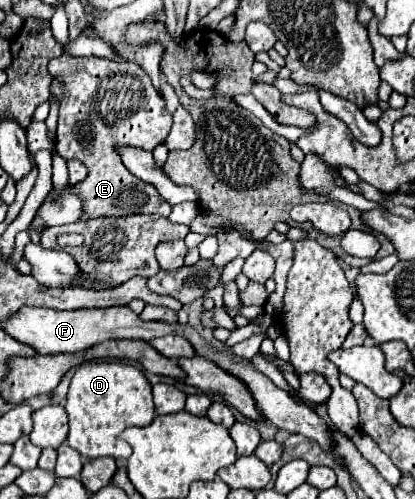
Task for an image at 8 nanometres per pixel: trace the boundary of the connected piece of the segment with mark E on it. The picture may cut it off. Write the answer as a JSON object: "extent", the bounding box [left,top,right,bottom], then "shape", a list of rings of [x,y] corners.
{"extent":[49,53,171,221],"shape":[[[69,53],[51,59],[49,73],[57,75],[67,91],[67,97],[59,109],[55,147],[63,159],[79,159],[89,169],[89,175],[81,183],[69,187],[69,191],[77,191],[83,201],[83,215],[79,221],[99,217],[125,217],[135,213],[155,213],[161,217],[169,217],[171,205],[161,199],[159,191],[153,185],[131,175],[131,171],[121,163],[121,155],[117,153],[117,149],[123,145],[153,151],[161,141],[167,139],[171,131],[171,115],[165,109],[163,97],[151,85],[151,79],[135,63],[113,63],[105,57],[71,57]]]}

